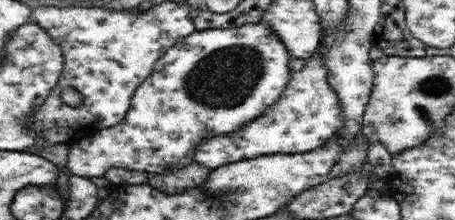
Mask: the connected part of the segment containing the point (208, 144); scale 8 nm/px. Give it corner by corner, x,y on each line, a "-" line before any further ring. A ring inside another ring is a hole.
322,43
299,71
292,71
286,88
273,105
266,107
253,121
244,123
237,131
203,138
194,149
193,162
214,170
224,164
234,164
266,154
308,153
326,145
334,134
344,132
344,113
340,97
326,79
326,65
322,60

